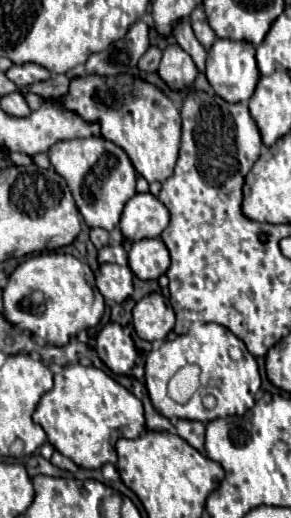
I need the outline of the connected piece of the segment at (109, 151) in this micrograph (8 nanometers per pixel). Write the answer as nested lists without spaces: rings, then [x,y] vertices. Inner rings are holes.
[[[94,136],[58,142],[50,148],[48,156],[54,170],[66,180],[84,222],[90,228],[98,226],[104,230],[118,226],[124,204],[136,194],[136,170],[124,150],[100,136]]]

